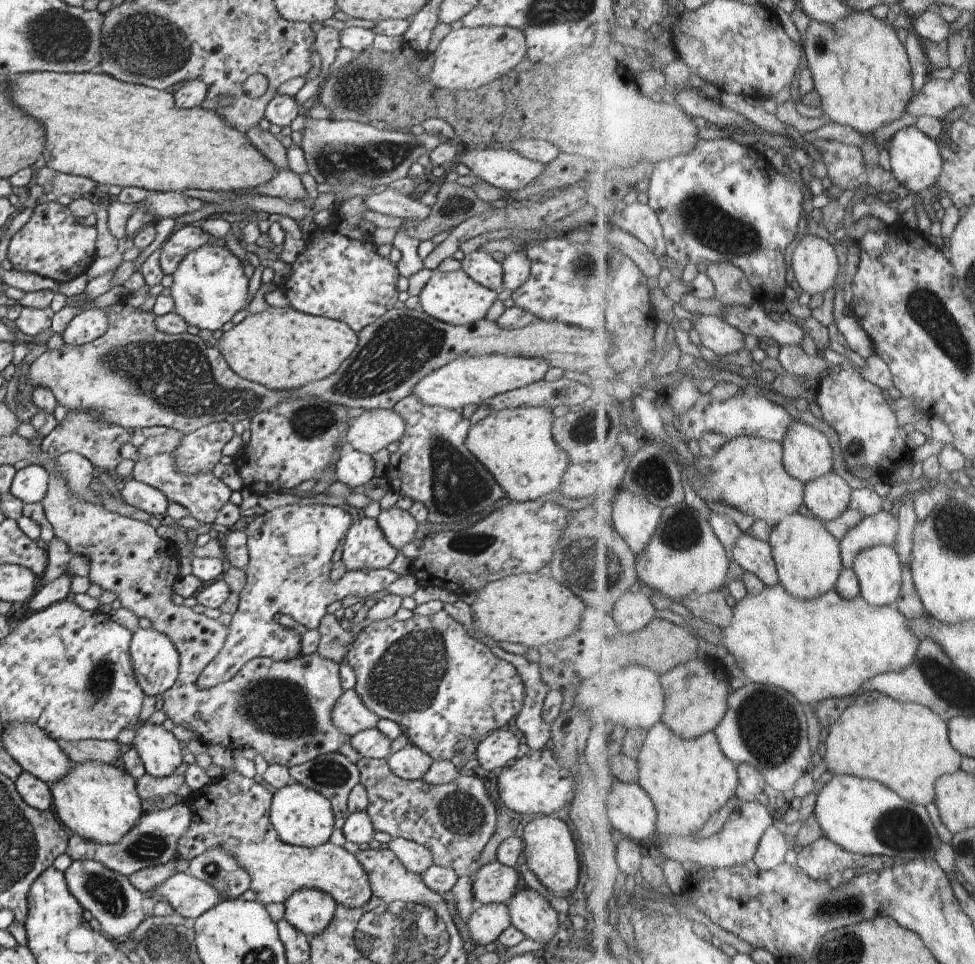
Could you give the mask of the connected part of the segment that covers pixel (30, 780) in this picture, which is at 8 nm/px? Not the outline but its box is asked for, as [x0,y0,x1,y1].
[15,770,53,812]

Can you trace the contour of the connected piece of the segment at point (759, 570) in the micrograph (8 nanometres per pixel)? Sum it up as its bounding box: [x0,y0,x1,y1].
[732,534,782,585]

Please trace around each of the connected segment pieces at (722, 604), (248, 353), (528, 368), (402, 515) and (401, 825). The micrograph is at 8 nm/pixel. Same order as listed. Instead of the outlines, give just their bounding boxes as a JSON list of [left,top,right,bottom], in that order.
[[682,589,734,627],[217,307,358,391],[412,354,550,410],[375,505,418,552],[357,757,498,878]]

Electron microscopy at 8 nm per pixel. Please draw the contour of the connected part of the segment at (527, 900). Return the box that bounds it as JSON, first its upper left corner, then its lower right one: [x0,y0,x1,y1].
[504,884,560,946]

